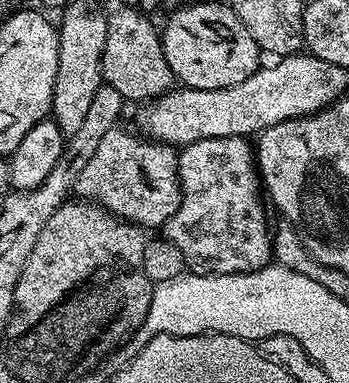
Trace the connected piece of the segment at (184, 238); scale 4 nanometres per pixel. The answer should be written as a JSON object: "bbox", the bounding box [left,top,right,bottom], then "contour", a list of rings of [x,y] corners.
{"bbox":[162,137,273,275],"contour":[[[215,137],[198,139],[179,150],[176,171],[180,182],[180,206],[162,227],[162,233],[167,241],[178,247],[191,272],[202,275],[253,273],[273,260],[270,225],[268,229],[268,217],[264,214],[262,182],[253,146],[248,144],[242,137]]]}

